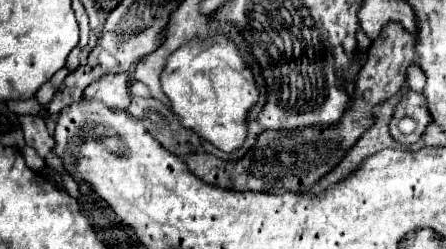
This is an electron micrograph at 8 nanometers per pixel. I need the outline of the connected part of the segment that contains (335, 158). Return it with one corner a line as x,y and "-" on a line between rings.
400,23
384,25
384,31
372,41
368,49
368,63
360,69
356,77
356,99
344,117
332,127
304,127
304,129
284,129
284,131
264,131
256,137
250,151
238,161
224,161
210,153
188,153
184,163
188,169
206,183
236,189
236,191
304,191
310,189
314,181
326,175
358,141
358,137
372,125
376,107
390,99
400,85
406,81
406,69
416,59
416,35
404,31

